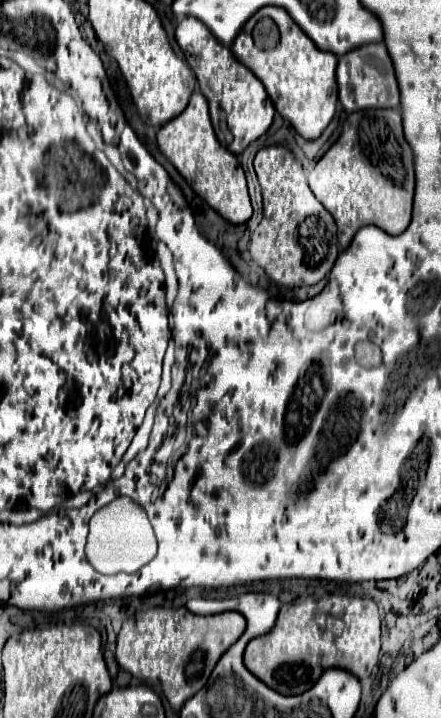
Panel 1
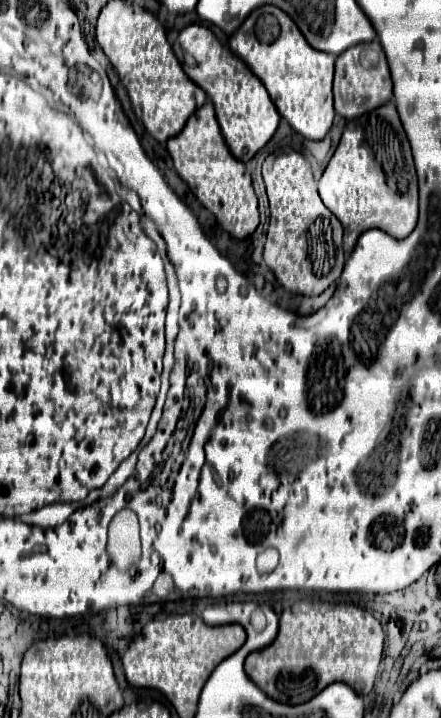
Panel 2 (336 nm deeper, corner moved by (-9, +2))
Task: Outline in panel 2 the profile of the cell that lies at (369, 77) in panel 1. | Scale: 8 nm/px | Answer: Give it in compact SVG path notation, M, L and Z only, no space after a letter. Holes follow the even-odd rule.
M379 41L359 43L355 47L349 47L345 53L337 57L333 95L335 95L335 111L345 119L355 119L391 101L393 83L391 83L391 73L389 73L389 65L385 59L385 51L381 49Z

